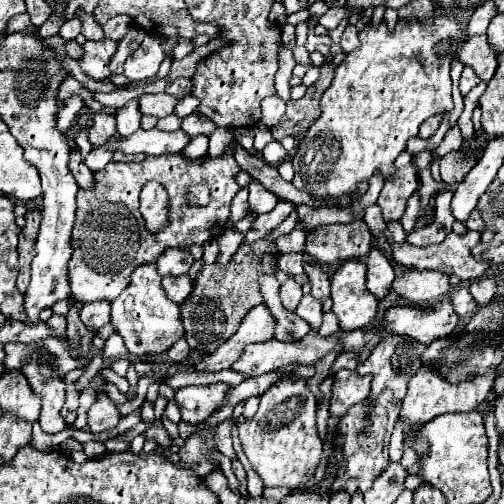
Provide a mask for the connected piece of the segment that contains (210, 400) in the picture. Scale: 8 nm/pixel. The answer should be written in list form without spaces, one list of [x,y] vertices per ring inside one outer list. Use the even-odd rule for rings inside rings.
[[[215,383],[215,385],[187,385],[175,391],[175,401],[181,411],[181,419],[185,423],[201,423],[213,413],[215,409],[221,407],[223,395],[229,389],[225,383]]]

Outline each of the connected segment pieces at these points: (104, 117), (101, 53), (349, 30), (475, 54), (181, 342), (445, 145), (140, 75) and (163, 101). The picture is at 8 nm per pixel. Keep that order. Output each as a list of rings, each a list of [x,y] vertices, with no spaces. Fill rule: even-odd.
[[[95,113],[93,115],[93,125],[89,129],[89,141],[93,147],[99,147],[103,143],[107,143],[107,139],[115,135],[115,115],[111,113]]]
[[[101,39],[101,41],[85,41],[83,45],[83,57],[79,59],[79,67],[93,79],[103,81],[111,75],[107,63],[111,55],[115,53],[117,43],[113,39]]]
[[[347,25],[345,31],[343,31],[343,37],[341,37],[341,49],[343,49],[345,53],[351,53],[351,51],[355,51],[359,45],[361,45],[361,43],[359,43],[359,39],[357,39],[357,29],[355,29],[355,25]]]
[[[479,35],[479,37],[471,37],[467,41],[461,43],[461,51],[457,53],[457,59],[471,67],[477,77],[481,81],[489,81],[497,69],[497,59],[495,59],[495,51],[491,51],[491,47],[487,47],[487,37]]]
[[[184,335],[167,352],[167,355],[173,363],[180,364],[185,360],[185,358],[190,354],[190,352],[191,348],[189,347],[186,341],[186,336]]]
[[[456,124],[453,128],[450,128],[446,133],[443,141],[440,143],[437,151],[435,151],[435,155],[432,158],[431,163],[434,162],[436,156],[446,155],[452,151],[458,151],[462,144],[462,134],[461,131]]]
[[[145,35],[141,47],[125,61],[123,75],[131,81],[153,77],[153,75],[157,75],[163,57],[165,57],[165,53],[159,45],[159,37],[157,35]]]
[[[145,93],[139,97],[139,111],[143,115],[153,115],[153,117],[167,117],[173,113],[173,107],[177,105],[177,99],[167,93]]]

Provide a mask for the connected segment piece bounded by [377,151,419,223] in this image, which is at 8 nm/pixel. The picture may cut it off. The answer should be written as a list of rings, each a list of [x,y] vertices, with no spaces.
[[[403,151],[395,159],[395,179],[387,179],[385,187],[377,199],[377,205],[383,211],[383,219],[389,221],[399,221],[401,215],[405,213],[407,199],[417,191],[419,187],[419,177],[417,169],[411,163],[411,155]]]

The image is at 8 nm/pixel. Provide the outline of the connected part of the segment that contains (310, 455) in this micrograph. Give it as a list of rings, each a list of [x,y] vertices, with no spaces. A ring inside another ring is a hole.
[[[285,379],[271,385],[261,395],[261,403],[253,419],[237,425],[243,453],[253,463],[253,469],[265,487],[297,489],[313,479],[323,447],[323,439],[319,439],[315,427],[315,409],[315,395],[307,391],[305,379]],[[297,437],[299,441],[295,441]]]

